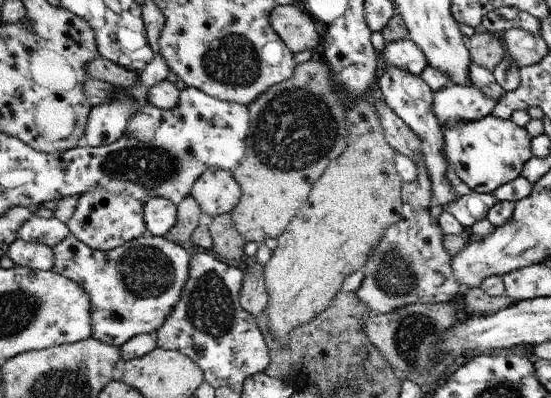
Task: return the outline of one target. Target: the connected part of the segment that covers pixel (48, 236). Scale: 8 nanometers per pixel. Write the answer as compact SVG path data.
M34 215L21 225L18 233L19 240L23 242L39 242L51 248L70 235L70 228L62 220L55 217L44 219Z

